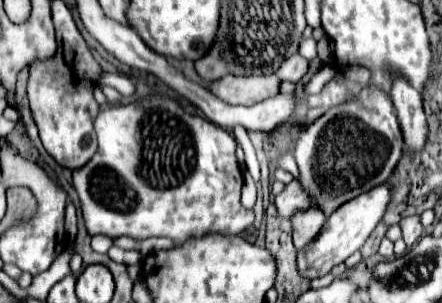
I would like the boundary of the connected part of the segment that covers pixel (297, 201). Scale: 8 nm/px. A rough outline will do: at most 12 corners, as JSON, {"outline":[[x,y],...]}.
{"outline":[[292,180],[276,196],[278,214],[290,220],[298,212],[306,212],[310,198]]}

